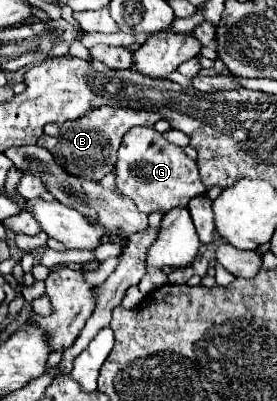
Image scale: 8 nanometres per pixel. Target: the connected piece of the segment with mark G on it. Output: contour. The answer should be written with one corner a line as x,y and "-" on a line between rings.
133,127
123,137
117,151
115,163
117,187
135,201
137,209
143,213
167,213
173,207
187,207
195,195
203,195
207,187
201,181
197,161
193,161
181,147
175,147
163,139
153,127

